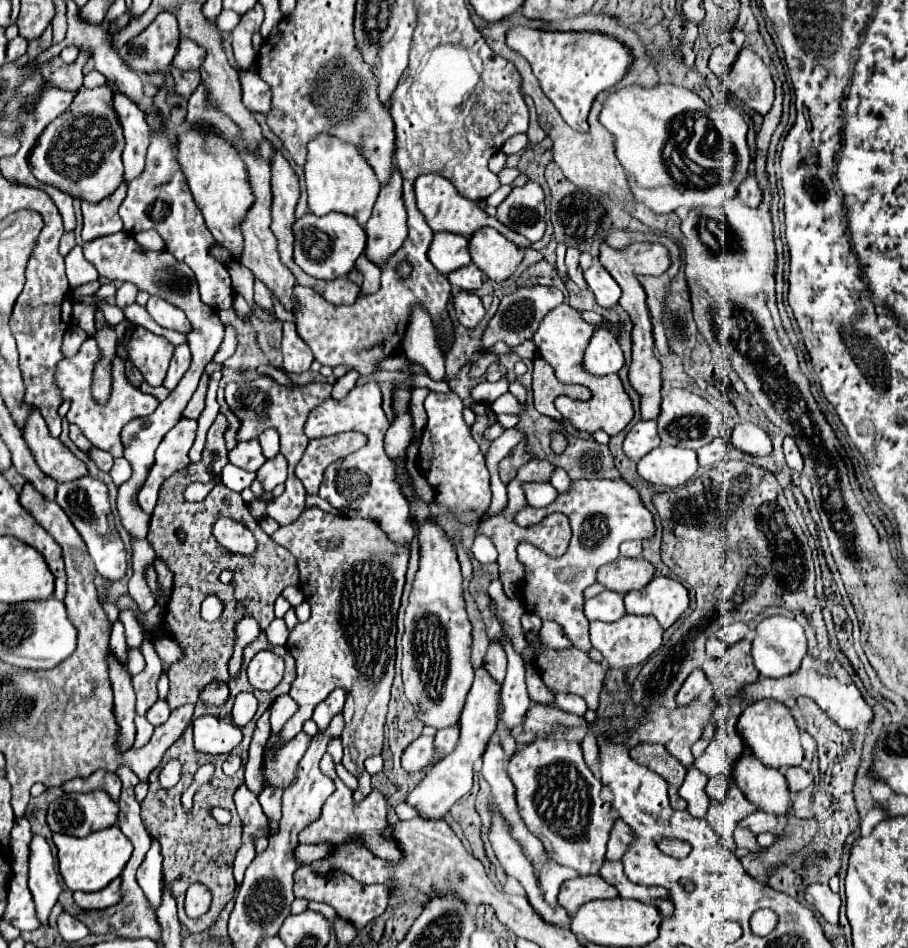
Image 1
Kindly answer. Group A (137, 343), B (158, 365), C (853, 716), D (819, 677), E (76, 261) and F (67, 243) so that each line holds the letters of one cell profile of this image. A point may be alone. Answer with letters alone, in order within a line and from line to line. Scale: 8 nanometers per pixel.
A B
C D
E
F

